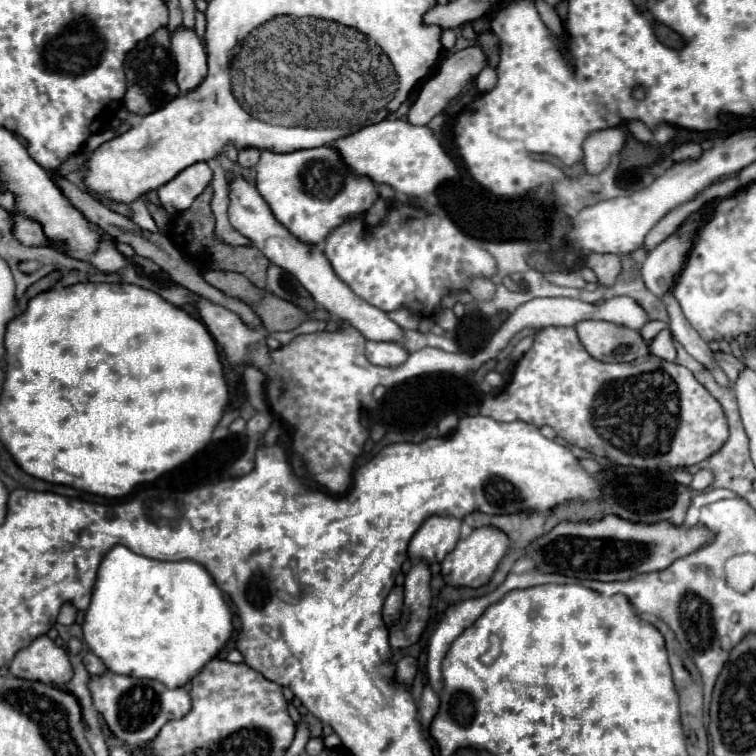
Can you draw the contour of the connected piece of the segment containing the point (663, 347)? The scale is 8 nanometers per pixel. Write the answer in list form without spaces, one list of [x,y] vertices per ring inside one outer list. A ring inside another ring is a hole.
[[[664,329],[654,337],[654,341],[650,343],[650,353],[664,359],[664,361],[676,359],[676,349],[674,349],[674,339],[672,339],[670,329]]]

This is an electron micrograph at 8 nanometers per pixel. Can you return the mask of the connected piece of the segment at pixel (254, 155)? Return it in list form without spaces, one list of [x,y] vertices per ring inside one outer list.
[[[246,147],[246,149],[240,149],[238,153],[238,165],[242,167],[254,167],[260,159],[260,149],[256,147]]]

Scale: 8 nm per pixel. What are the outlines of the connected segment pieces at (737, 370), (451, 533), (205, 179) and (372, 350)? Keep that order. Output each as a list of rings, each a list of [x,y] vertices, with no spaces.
[[[716,353],[716,363],[726,371],[726,375],[736,381],[738,375],[746,369],[744,361],[742,359],[736,359],[734,355],[726,355],[726,353]]]
[[[432,515],[412,537],[408,547],[408,557],[414,563],[426,561],[428,565],[432,565],[434,561],[444,561],[444,557],[458,543],[460,527],[462,527],[462,521],[454,517]]]
[[[194,163],[158,189],[160,203],[170,215],[178,215],[192,205],[192,201],[210,185],[210,181],[212,169],[208,163]]]
[[[366,343],[366,357],[372,365],[378,367],[400,367],[408,359],[408,351],[396,343]]]

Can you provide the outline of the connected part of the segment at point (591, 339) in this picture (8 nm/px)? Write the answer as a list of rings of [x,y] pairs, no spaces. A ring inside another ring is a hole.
[[[586,319],[574,327],[580,343],[598,361],[624,363],[648,353],[648,343],[640,337],[640,333],[624,325]]]

